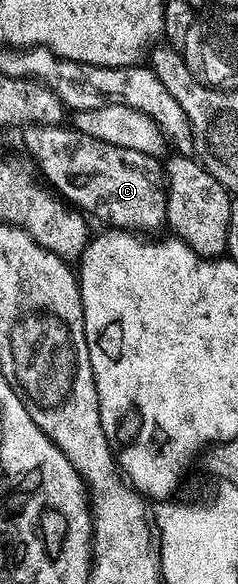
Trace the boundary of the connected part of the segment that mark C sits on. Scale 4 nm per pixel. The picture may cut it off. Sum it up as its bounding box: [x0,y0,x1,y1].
[23,124,166,231]

